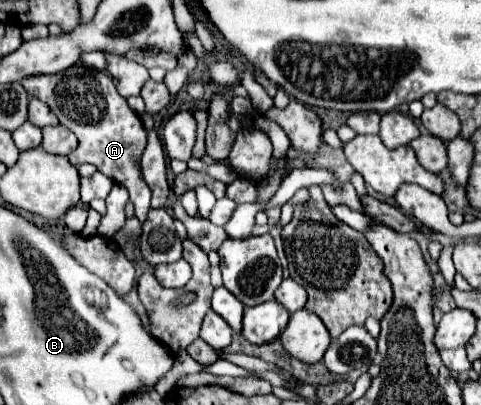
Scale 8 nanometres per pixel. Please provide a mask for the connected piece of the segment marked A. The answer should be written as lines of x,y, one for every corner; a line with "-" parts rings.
76,66
62,74
34,76
22,80
22,84
30,96
40,98
50,106
64,128
76,134
78,148
68,156
68,160
76,168
84,162
94,164
110,180
126,186
134,204
134,212
140,222
144,222
146,212
150,210
150,186
140,176
138,162
146,148
146,128
142,118
128,106
128,100
118,94
114,80
106,72

